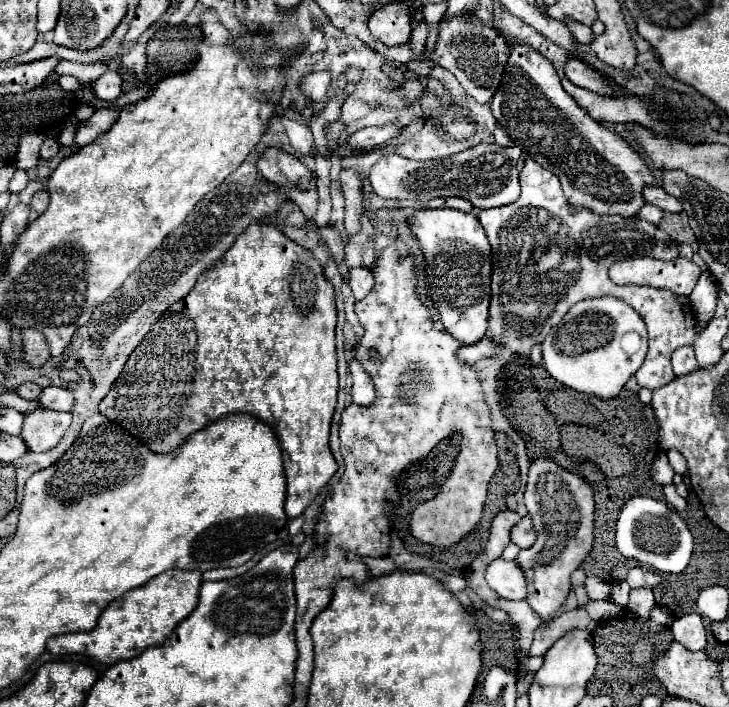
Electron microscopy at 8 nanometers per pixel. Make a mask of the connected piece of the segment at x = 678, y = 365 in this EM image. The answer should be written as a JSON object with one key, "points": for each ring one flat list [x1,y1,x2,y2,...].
{"points":[[679,347,673,353,673,371,677,375,687,375,687,373,693,373,695,369,699,369,699,365,693,357,693,349,691,347]]}

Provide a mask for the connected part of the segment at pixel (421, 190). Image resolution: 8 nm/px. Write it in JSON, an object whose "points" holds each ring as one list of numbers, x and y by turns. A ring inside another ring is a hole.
{"points":[[485,143,465,149,451,157,431,159,427,163,411,161,397,153,387,153,369,169,369,183,379,197,387,199,413,199,427,203,429,199,435,197,453,195,471,201,473,207,477,209,503,207,519,197,519,173,515,169,519,157,521,157,519,147,499,147]]}

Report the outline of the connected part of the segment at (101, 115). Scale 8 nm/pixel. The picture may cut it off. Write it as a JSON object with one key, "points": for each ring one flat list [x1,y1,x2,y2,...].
{"points":[[97,109,87,121,77,125,77,135,75,135,77,145,85,147,95,139,103,137,103,133,107,133,107,129,115,123,117,117,119,117,119,109]]}

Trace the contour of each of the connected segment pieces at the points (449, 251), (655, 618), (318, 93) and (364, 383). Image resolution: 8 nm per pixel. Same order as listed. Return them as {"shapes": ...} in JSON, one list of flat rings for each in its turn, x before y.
{"shapes":[[[419,209,407,219,411,235,425,255,425,283,445,331,463,345,477,343,487,331,491,291,491,247,473,213,457,209]],[[655,605,655,607,651,609,649,621,657,623,657,625,671,625,671,623,673,623,673,615,669,613,669,609,665,609,665,607,661,607,661,605]],[[317,71,317,73,307,73,299,81,301,93,307,97,307,103,311,105,323,105,327,103,327,89,329,89,329,73,327,71]],[[355,359,351,361,351,375,353,375,353,393,351,393,353,395,353,403,371,405,375,401,373,381]]]}

